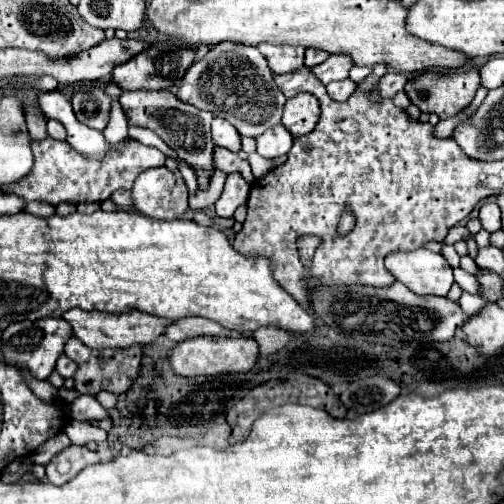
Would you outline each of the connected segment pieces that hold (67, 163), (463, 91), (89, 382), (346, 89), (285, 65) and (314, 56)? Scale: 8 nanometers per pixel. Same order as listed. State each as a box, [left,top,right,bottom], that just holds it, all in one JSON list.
[[2,136,166,206],[406,70,480,118],[64,338,142,396],[326,80,356,102],[258,44,304,74],[306,48,330,68]]

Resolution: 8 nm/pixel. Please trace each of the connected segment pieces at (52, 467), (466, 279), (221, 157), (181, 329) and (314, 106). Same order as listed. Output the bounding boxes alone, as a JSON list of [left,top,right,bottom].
[[46,446,100,486],[454,268,478,294],[214,146,254,184],[166,318,238,342],[282,92,320,138]]

